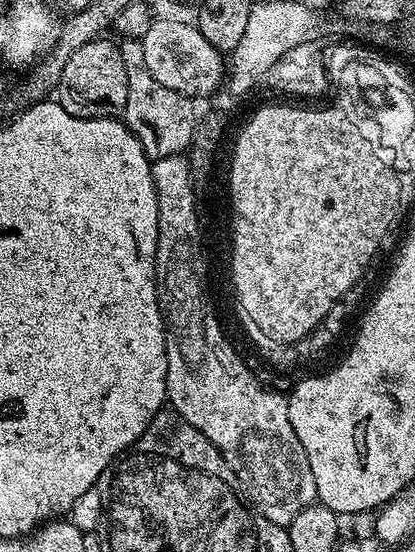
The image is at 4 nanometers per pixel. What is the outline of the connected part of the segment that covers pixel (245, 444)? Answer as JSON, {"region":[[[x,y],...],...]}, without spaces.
{"region":[[[182,155],[159,157],[151,164],[150,174],[156,187],[158,246],[154,256],[154,282],[158,288],[158,305],[166,322],[166,395],[169,408],[192,423],[196,431],[200,431],[217,447],[230,470],[238,476],[239,486],[252,502],[253,508],[265,515],[272,524],[289,527],[300,511],[318,501],[318,492],[316,478],[312,475],[312,463],[308,463],[308,455],[304,455],[304,443],[296,439],[296,431],[292,431],[292,419],[288,419],[288,400],[281,392],[255,378],[243,361],[243,354],[234,350],[234,342],[219,321],[216,308],[207,305],[203,294],[205,252],[200,247],[203,224],[197,219],[189,160]]]}

